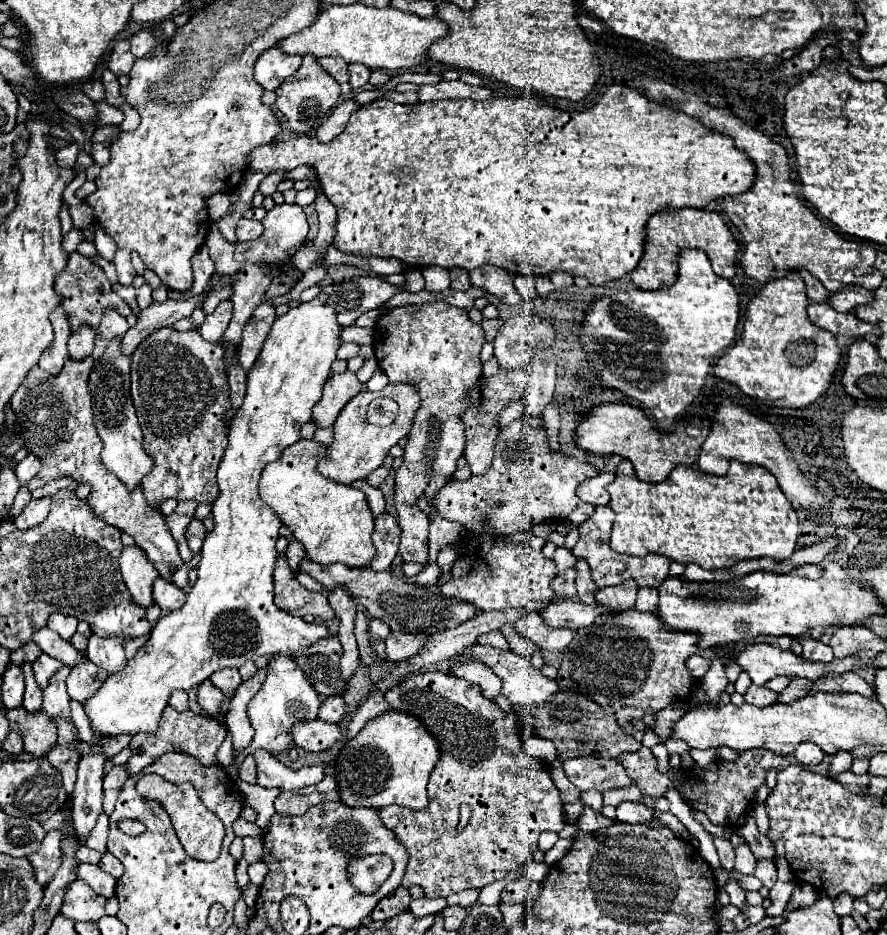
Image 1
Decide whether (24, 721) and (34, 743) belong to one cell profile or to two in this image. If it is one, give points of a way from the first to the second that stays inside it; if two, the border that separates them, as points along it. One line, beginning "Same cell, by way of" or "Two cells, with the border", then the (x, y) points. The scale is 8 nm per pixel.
Same cell, by way of (33, 743)

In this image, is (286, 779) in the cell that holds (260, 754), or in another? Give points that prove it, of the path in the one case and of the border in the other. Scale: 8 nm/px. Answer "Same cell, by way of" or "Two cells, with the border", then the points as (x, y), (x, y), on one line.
Same cell, by way of (272, 769)

